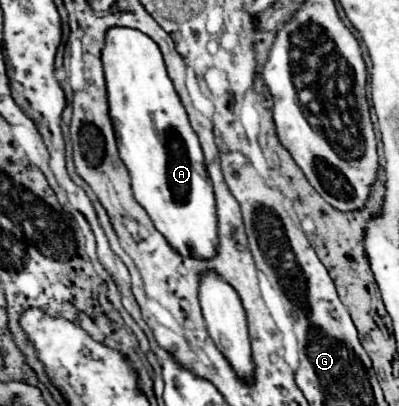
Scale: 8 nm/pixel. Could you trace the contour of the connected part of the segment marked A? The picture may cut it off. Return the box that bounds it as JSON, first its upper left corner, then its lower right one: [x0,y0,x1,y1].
[102,27,218,259]

